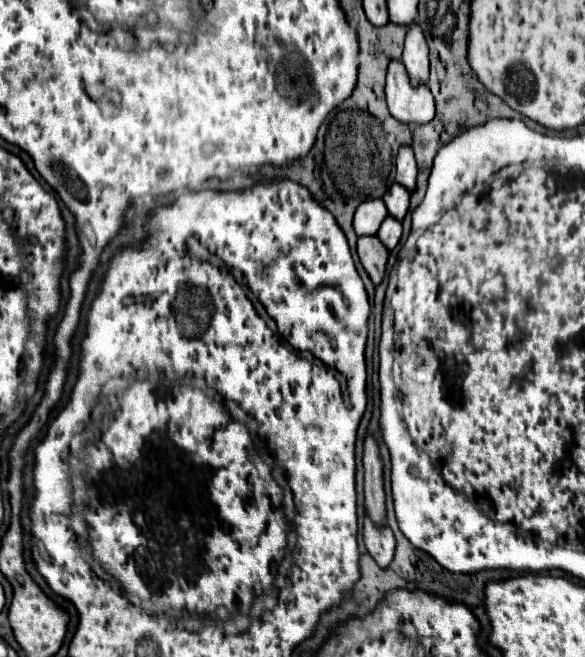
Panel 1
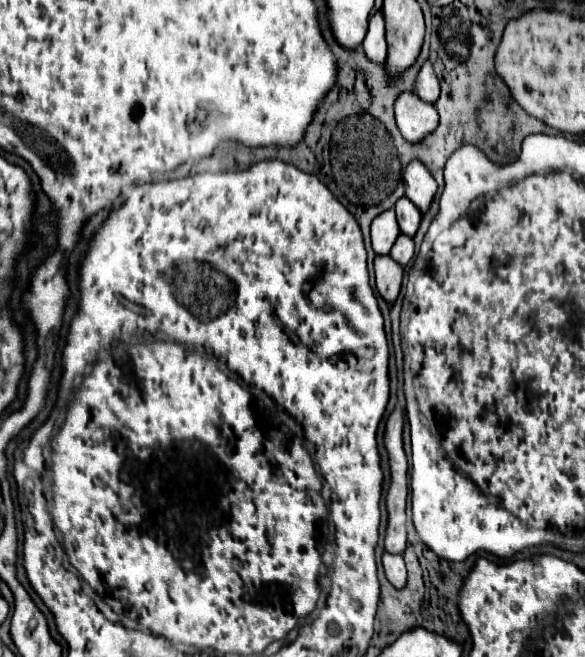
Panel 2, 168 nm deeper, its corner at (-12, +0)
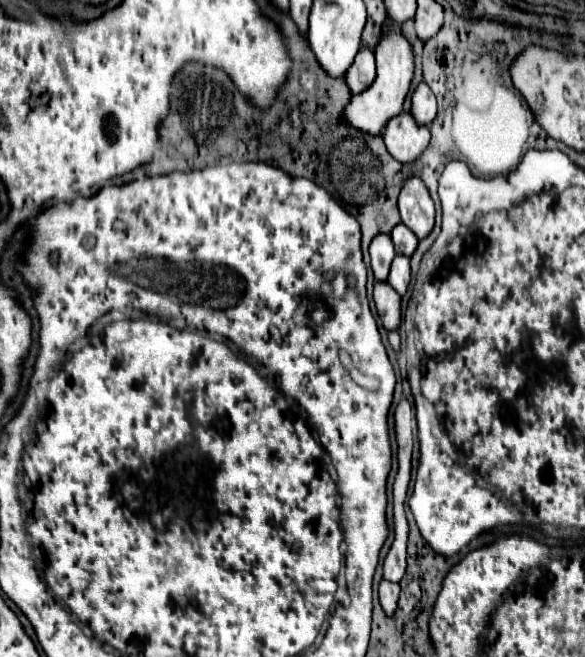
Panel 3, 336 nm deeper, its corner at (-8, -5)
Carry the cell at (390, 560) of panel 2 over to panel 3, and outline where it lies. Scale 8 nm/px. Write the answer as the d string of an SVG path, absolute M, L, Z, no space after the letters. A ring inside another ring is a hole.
M382 579L378 593L380 593L380 605L382 605L382 609L384 609L388 615L392 615L392 613L396 611L396 605L398 605L400 585L398 585L398 583L392 583L392 581Z

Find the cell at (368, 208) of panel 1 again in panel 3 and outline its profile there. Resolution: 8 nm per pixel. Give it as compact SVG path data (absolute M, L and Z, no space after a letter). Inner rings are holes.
M378 233L370 243L370 257L372 257L372 271L376 279L386 279L390 271L390 263L394 259L396 251L392 245L390 235Z

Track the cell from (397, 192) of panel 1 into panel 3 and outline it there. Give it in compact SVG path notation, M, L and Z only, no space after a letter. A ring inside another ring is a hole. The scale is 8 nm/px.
M398 223L394 229L392 229L392 241L394 241L394 247L396 247L396 253L400 255L412 255L416 245L418 245L418 237L404 225L404 223Z

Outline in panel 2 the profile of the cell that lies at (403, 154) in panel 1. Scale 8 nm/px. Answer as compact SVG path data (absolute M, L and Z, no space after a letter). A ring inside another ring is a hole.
M412 160L404 174L404 194L408 200L412 200L412 204L422 212L426 214L432 200L434 200L434 194L436 194L436 180L432 178L432 174L428 172L428 168L420 162L420 160Z

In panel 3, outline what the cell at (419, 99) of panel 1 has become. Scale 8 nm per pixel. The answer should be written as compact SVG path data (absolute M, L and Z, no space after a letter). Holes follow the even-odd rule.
M400 113L384 127L384 143L392 157L402 163L418 159L430 143L428 125L418 125L410 113Z

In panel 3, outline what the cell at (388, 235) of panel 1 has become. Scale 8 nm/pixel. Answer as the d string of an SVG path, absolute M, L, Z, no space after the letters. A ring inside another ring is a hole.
M396 255L390 267L390 275L388 275L388 283L398 289L400 295L406 293L406 287L410 283L410 257L404 255Z

